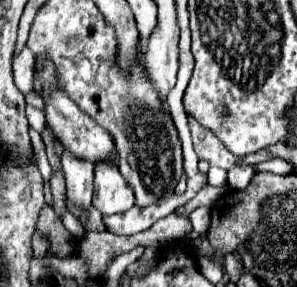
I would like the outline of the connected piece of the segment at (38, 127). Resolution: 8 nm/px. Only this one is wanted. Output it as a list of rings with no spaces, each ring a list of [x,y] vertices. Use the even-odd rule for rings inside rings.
[[[27,105],[27,115],[29,115],[29,123],[31,123],[31,127],[33,127],[35,131],[43,131],[43,129],[45,129],[47,121],[45,121],[43,111],[37,111],[37,109],[33,109],[33,107]]]

